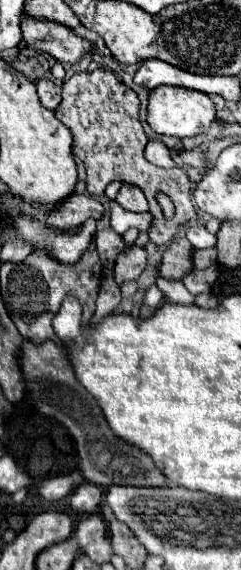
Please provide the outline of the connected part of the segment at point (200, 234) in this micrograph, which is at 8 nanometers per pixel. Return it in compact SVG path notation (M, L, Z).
M191 226L191 228L187 228L187 232L185 232L185 238L193 244L193 248L211 248L211 246L215 246L215 236L213 234L209 234L203 226Z

